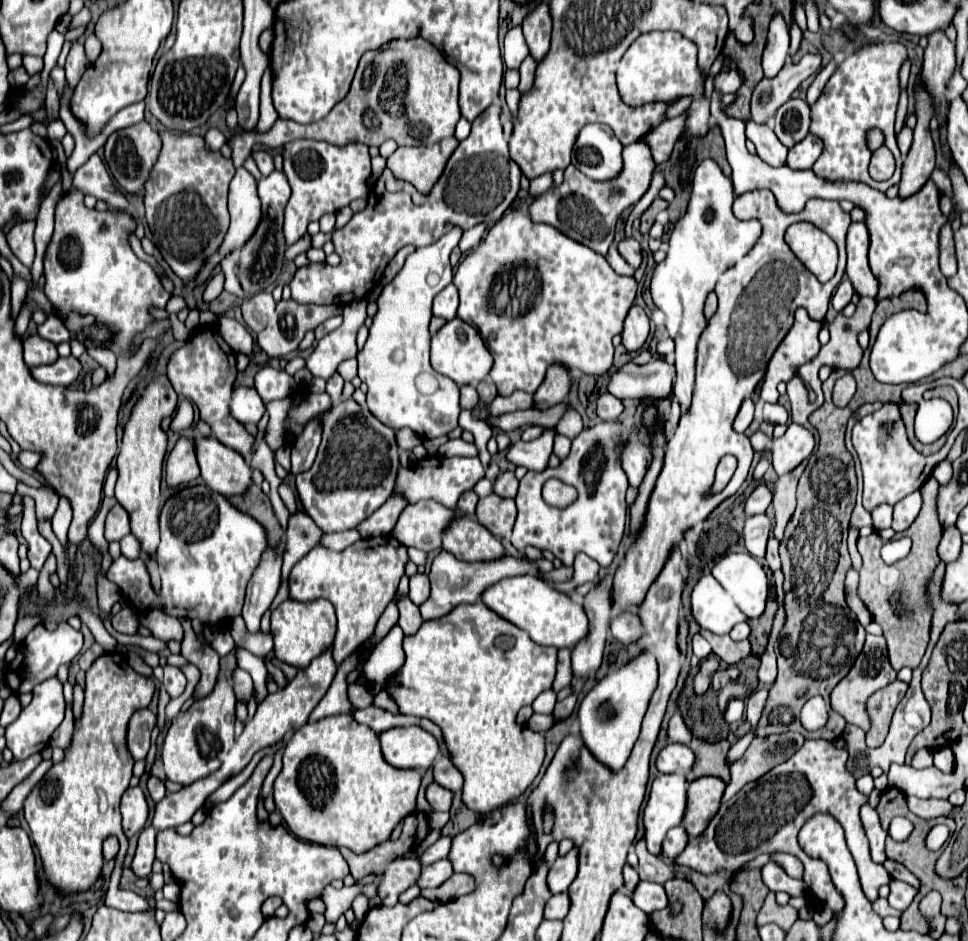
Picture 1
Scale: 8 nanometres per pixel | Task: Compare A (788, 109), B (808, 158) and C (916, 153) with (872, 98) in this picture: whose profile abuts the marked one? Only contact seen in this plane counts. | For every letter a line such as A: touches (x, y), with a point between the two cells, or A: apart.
A: touches (810, 119)
B: touches (822, 148)
C: touches (901, 170)

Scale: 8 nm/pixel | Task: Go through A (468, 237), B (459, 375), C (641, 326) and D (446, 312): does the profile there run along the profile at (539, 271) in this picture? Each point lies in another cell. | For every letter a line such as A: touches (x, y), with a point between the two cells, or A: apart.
A: touches (478, 242)
B: touches (482, 339)
C: touches (624, 318)
D: touches (458, 297)

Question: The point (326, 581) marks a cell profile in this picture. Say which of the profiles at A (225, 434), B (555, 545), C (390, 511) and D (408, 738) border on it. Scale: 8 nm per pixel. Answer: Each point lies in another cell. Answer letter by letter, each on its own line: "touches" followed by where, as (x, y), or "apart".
A: apart
B: apart
C: touches (376, 536)
D: apart

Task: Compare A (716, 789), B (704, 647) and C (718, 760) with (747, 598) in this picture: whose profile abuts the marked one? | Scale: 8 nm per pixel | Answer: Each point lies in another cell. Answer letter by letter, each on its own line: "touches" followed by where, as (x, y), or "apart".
A: apart
B: apart
C: apart

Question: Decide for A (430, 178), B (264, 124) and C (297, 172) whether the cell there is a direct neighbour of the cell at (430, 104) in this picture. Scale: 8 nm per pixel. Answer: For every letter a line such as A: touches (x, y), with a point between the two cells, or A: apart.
A: touches (412, 145)
B: touches (271, 125)
C: touches (327, 141)

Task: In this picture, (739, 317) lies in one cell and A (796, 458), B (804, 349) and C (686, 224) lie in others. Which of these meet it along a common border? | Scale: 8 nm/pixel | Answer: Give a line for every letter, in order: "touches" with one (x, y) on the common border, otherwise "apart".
A: touches (751, 444)
B: touches (786, 335)
C: touches (695, 368)

